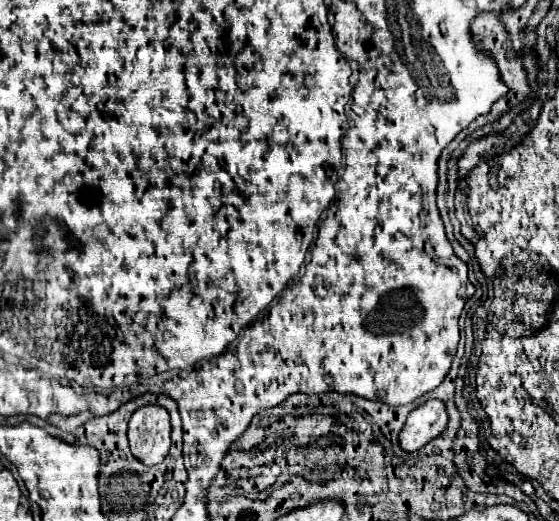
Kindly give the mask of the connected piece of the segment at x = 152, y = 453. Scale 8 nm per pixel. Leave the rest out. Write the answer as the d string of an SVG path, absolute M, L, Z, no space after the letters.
M156 405L140 407L128 423L128 441L132 455L144 465L158 465L168 455L170 419L168 411Z

